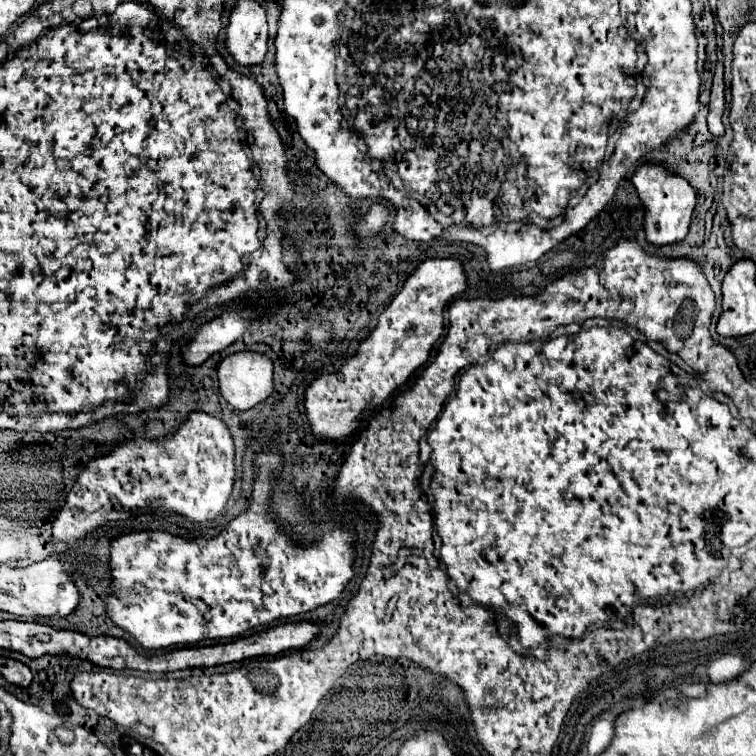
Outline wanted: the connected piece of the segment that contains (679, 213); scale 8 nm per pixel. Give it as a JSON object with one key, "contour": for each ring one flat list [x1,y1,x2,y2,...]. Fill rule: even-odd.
{"contour":[[642,165,636,171,636,175,632,177,632,183,634,183,638,197,642,201,642,207,644,207,646,239,656,247,664,247,664,245,682,241,688,235,692,211,696,205,696,193,690,187,690,183,678,175,672,175,670,171,666,171,660,165]]}

